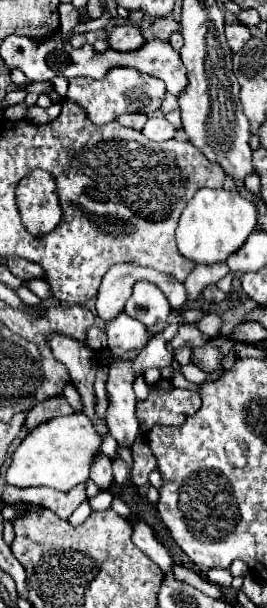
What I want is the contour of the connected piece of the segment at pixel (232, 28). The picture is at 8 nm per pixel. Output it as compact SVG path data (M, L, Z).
M230 23L230 25L226 25L226 39L228 39L230 49L236 53L250 39L250 29L242 23Z

